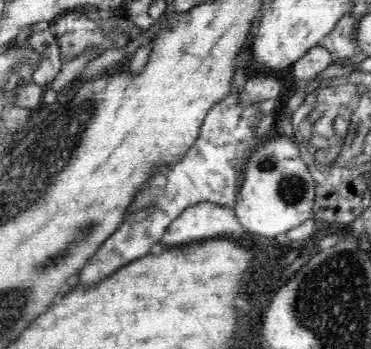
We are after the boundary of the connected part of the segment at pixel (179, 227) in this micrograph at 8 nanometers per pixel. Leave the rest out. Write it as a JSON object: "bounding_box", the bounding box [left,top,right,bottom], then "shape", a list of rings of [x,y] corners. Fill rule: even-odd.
{"bounding_box":[160,203,248,247],"shape":[[[198,203],[190,205],[190,209],[182,211],[164,233],[160,241],[166,247],[182,247],[194,241],[220,239],[220,237],[238,237],[248,233],[236,219],[232,207],[214,205],[214,203]]]}

